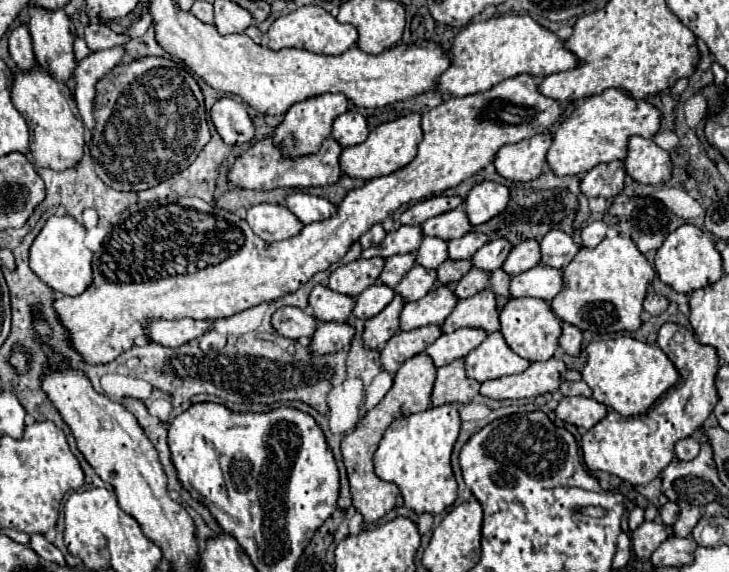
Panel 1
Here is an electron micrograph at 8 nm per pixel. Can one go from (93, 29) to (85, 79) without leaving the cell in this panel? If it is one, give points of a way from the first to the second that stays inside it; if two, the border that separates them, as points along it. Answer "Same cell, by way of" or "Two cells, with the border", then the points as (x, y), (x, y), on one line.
Two cells, with the border (91, 52), (107, 50), (108, 48), (113, 48), (117, 45), (125, 45)

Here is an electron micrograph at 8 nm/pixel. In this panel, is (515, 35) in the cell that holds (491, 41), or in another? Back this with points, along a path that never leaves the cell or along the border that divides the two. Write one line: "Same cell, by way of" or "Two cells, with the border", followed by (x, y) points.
Same cell, by way of (501, 31)

